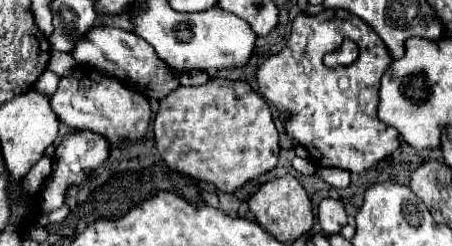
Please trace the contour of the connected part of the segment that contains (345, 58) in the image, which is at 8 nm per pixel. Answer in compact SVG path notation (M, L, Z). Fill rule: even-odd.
M345 39L339 49L324 57L324 62L328 67L347 66L357 59L358 54L357 45L352 40Z

